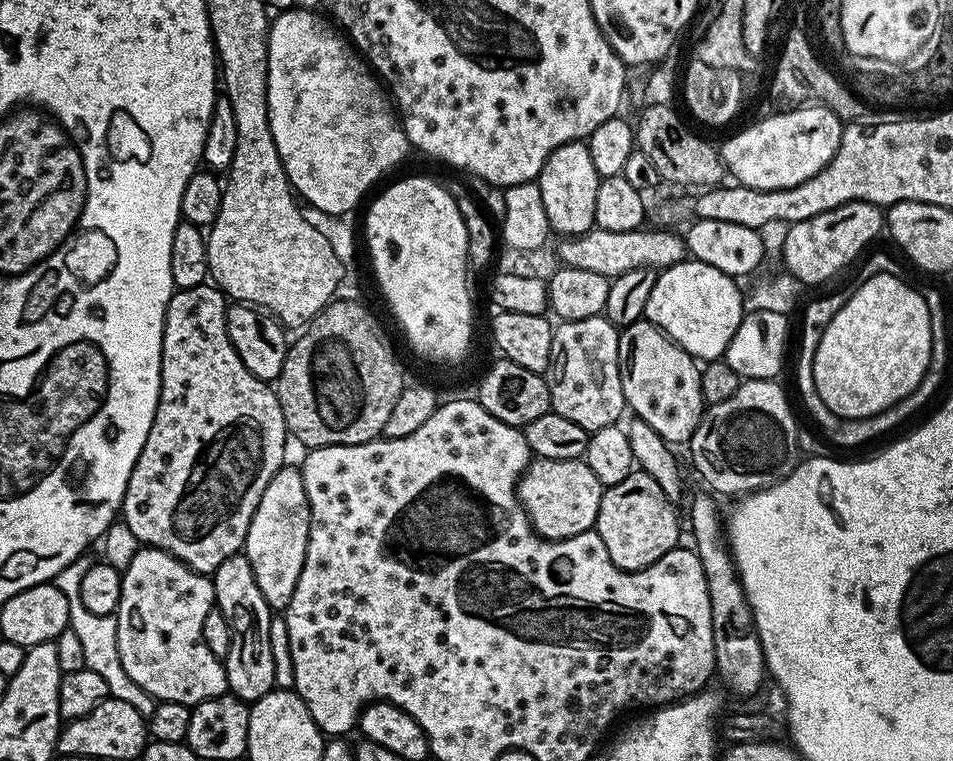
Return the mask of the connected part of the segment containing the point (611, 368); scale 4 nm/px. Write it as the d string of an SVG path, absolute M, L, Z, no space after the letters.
M607 316L565 320L552 330L550 362L546 379L550 390L551 411L570 418L588 433L597 432L621 423L620 415L626 412L622 394L622 378L618 370L617 325L611 324Z

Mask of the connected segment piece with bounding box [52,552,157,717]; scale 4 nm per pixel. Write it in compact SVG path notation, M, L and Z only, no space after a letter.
M90 552L80 555L70 566L64 567L52 583L66 594L67 604L70 606L69 625L75 630L75 634L78 635L78 642L82 645L82 652L86 659L84 667L94 670L96 674L102 676L103 680L106 681L108 695L111 699L130 702L130 706L134 706L134 710L138 710L138 714L148 717L150 714L154 714L157 701L153 700L152 695L146 690L142 690L142 686L138 686L122 667L121 659L118 657L115 615L93 614L86 606L82 605L80 586L82 576L96 563L96 558L92 555L93 553Z

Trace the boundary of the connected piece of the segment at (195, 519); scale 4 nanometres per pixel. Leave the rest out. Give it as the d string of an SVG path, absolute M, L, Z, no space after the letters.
M205 282L189 288L176 288L164 315L164 333L160 347L160 397L154 414L154 422L150 426L150 434L146 434L146 442L138 454L138 462L134 462L134 470L130 474L130 482L126 486L124 503L122 505L122 521L130 528L140 546L157 548L178 558L188 568L196 572L211 574L226 562L226 558L237 555L244 547L244 539L250 530L250 522L260 505L262 494L274 478L274 474L285 463L284 439L289 439L290 433L284 424L282 406L278 402L275 391L265 381L254 378L250 370L238 358L238 350L230 342L226 332L226 314L229 301L223 292L211 282Z

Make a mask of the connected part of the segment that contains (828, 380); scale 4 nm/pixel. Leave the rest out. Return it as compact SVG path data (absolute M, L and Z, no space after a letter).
M877 271L869 280L862 281L852 296L850 292L842 310L838 310L824 327L812 359L814 386L820 395L820 403L841 421L864 419L902 402L920 385L932 361L932 312L918 289L888 272Z

